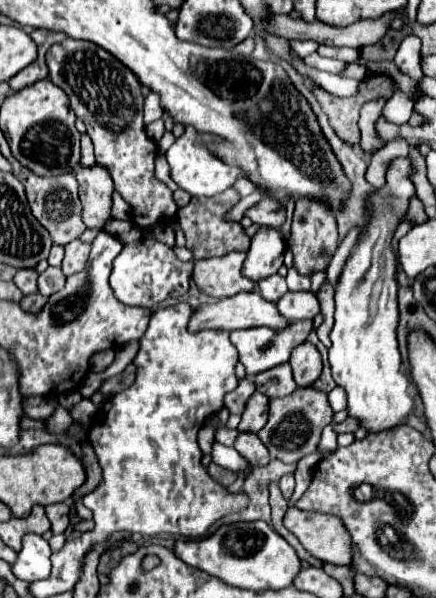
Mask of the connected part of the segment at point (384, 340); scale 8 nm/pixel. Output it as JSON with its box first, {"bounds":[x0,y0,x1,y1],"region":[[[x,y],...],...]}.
{"bounds":[329,159,415,433],"region":[[[395,159],[387,169],[387,185],[379,189],[371,197],[373,215],[367,229],[363,229],[361,243],[349,255],[345,269],[335,285],[335,325],[331,329],[331,349],[329,349],[329,363],[333,379],[339,387],[347,393],[347,413],[349,417],[357,419],[367,433],[381,433],[391,431],[395,427],[407,425],[409,415],[415,413],[415,401],[409,395],[409,381],[401,371],[401,355],[397,349],[397,323],[399,323],[399,309],[397,309],[397,257],[391,251],[391,237],[397,225],[403,221],[403,215],[409,207],[409,199],[415,195],[413,183],[409,181],[411,163],[409,159]]]}

